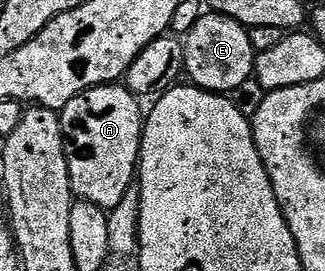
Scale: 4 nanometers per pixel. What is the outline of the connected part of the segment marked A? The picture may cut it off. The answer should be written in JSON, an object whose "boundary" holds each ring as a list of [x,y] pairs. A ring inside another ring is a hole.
{"boundary":[[[125,85],[94,86],[76,96],[60,112],[70,188],[81,201],[96,204],[107,212],[116,208],[124,192],[136,182],[144,125],[144,110],[138,107],[138,102]]]}

